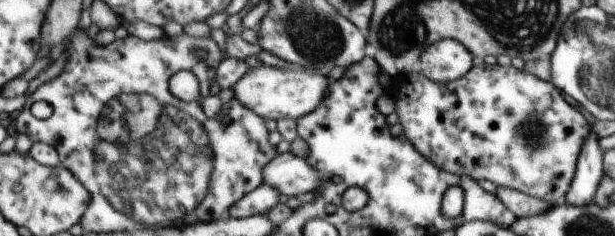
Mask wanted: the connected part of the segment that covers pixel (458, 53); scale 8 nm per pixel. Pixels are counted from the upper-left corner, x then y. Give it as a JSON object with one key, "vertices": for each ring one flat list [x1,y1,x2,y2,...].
{"vertices":[[449,38,435,42,421,57,422,72,436,82,454,82,471,69,471,54,459,40]]}

